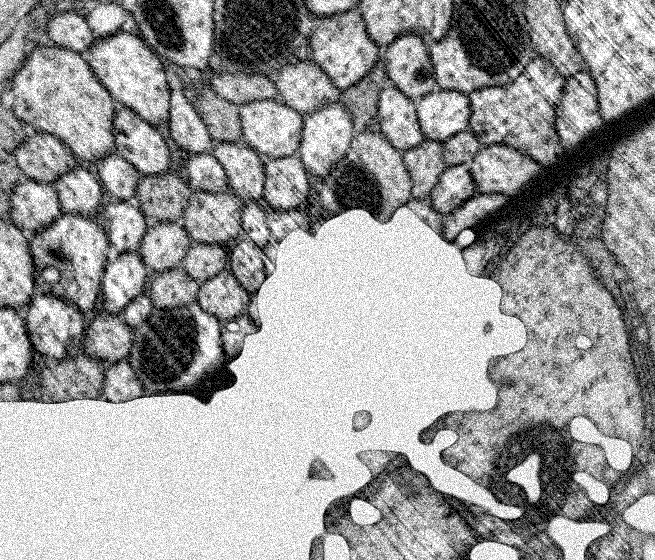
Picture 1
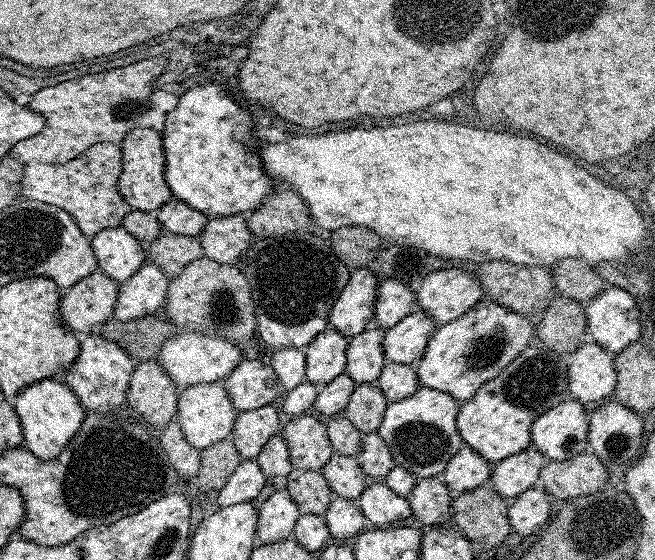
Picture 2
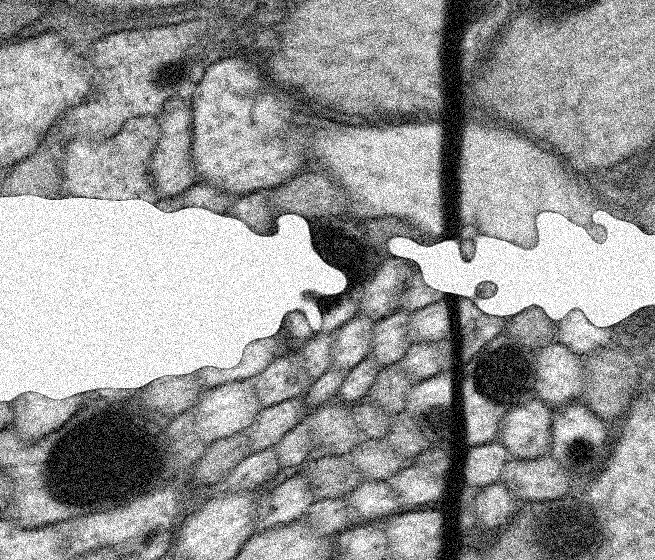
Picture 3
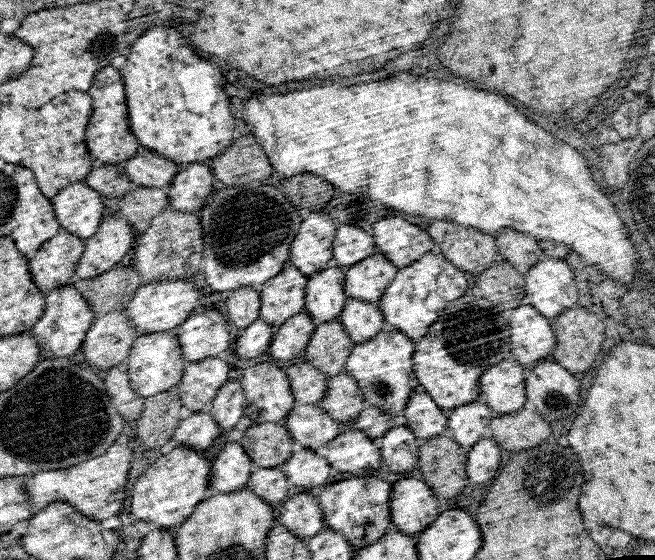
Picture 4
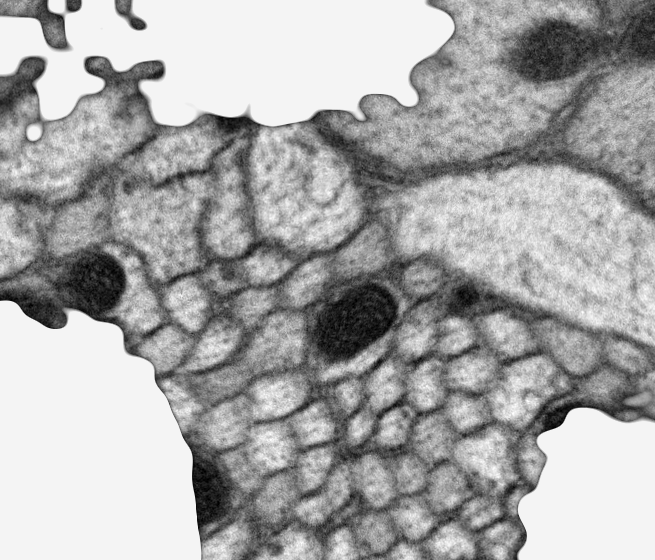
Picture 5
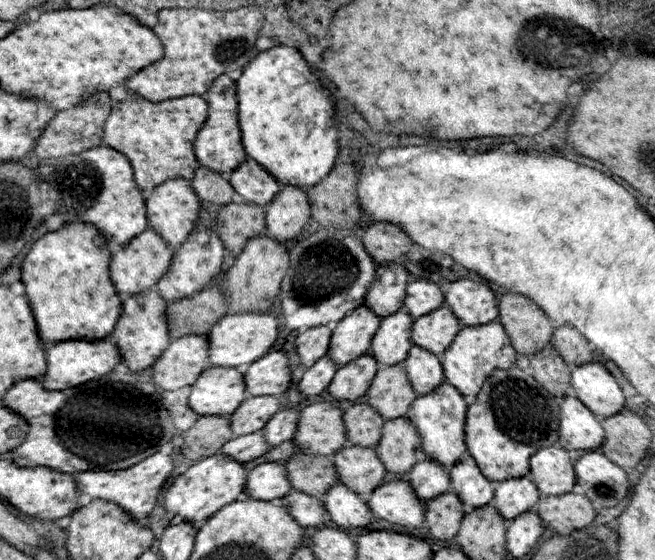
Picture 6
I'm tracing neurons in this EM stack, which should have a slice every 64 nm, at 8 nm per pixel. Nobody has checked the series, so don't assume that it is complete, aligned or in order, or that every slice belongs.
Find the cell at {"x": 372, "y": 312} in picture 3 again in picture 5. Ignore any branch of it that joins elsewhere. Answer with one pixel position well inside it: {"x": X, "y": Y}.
{"x": 415, "y": 337}

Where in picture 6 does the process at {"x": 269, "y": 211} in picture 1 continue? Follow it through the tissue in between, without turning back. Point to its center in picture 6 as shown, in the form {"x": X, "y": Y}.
{"x": 313, "y": 344}

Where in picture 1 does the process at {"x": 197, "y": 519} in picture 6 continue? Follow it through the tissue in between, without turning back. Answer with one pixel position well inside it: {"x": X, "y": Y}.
{"x": 129, "y": 69}

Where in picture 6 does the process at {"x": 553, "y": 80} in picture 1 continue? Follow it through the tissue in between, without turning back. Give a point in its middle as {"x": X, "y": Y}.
{"x": 157, "y": 135}

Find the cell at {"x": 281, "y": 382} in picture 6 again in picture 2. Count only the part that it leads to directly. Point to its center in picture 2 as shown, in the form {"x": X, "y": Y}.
{"x": 255, "y": 385}

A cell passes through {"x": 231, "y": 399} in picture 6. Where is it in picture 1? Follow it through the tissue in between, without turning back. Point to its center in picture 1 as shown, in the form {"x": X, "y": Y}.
{"x": 273, "y": 129}

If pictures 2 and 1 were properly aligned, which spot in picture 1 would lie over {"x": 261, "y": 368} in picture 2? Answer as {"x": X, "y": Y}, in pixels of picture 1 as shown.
{"x": 299, "y": 206}

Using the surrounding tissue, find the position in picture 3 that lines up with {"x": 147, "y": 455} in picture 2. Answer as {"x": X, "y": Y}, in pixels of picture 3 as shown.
{"x": 138, "y": 450}

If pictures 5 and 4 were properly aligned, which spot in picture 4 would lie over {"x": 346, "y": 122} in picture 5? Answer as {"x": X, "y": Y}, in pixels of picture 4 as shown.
{"x": 221, "y": 39}

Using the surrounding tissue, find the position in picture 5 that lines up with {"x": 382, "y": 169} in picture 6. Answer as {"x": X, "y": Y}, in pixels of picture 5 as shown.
{"x": 422, "y": 203}

